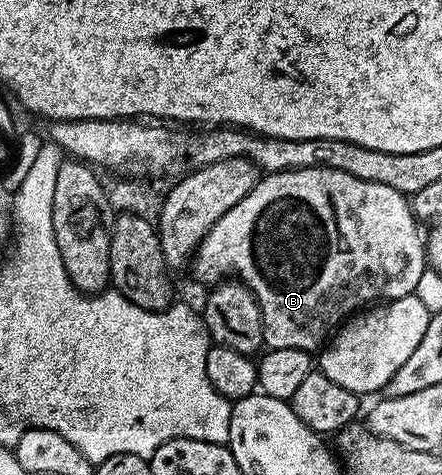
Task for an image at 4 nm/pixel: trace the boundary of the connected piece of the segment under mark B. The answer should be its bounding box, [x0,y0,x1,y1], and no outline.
[190,168,425,352]

